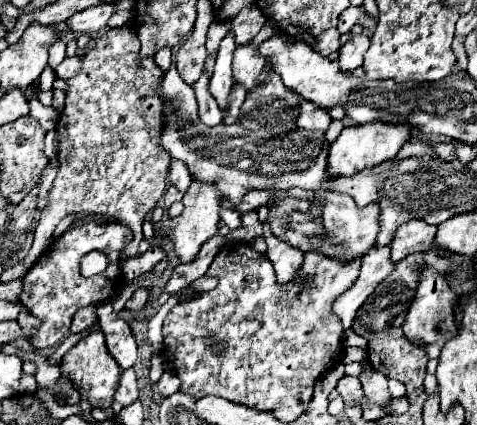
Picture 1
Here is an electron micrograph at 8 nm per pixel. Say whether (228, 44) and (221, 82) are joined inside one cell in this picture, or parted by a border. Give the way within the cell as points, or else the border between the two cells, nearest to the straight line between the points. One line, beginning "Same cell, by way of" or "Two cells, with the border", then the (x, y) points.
Same cell, by way of (223, 63)

